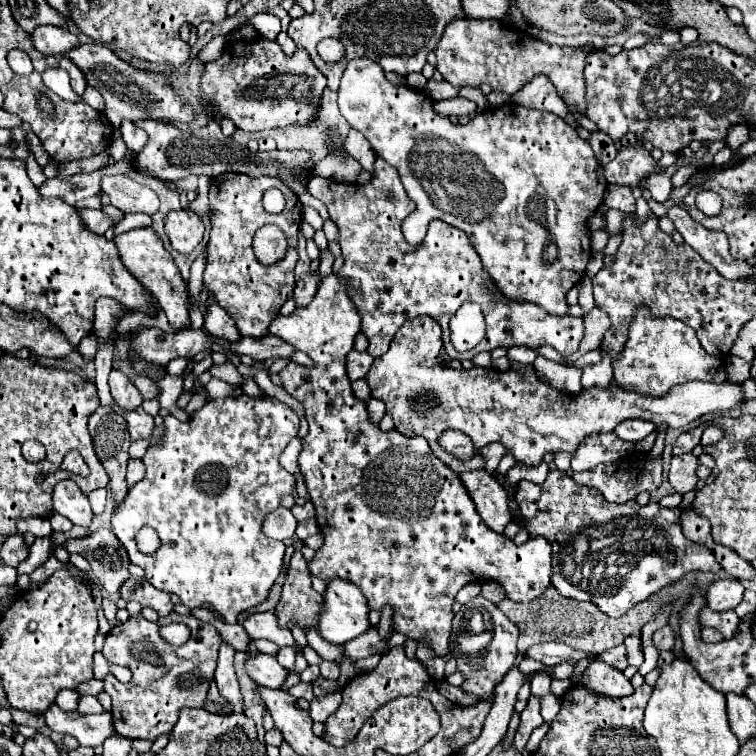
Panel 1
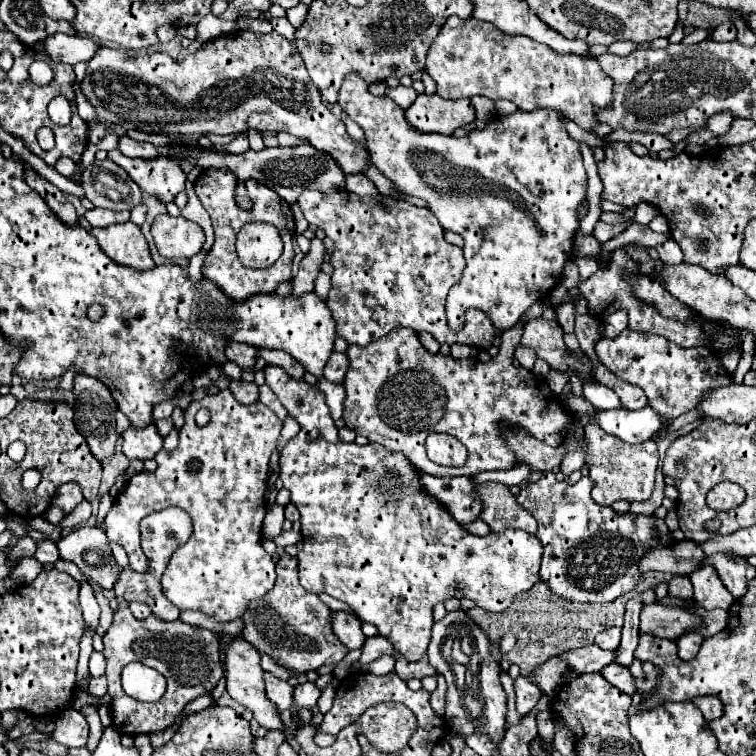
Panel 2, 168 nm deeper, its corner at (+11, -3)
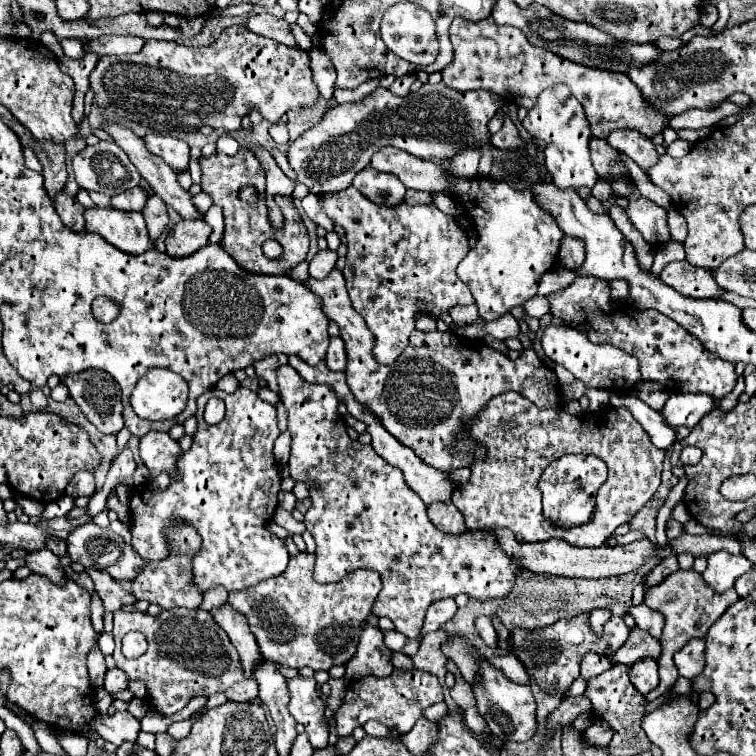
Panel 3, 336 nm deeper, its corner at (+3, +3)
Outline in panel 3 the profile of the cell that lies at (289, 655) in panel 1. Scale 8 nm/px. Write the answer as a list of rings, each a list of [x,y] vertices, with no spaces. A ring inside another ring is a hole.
[[[392,653],[390,663],[394,669],[414,669],[414,663],[410,657],[406,657],[404,653]]]

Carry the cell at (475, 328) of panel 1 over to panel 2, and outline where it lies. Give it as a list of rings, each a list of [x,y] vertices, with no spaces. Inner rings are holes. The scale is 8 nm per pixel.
[[[348,75],[342,89],[340,89],[340,99],[338,99],[342,111],[352,119],[356,121],[362,129],[364,129],[364,135],[366,135],[366,147],[368,151],[372,153],[372,163],[388,177],[396,183],[398,189],[402,189],[404,193],[408,195],[414,195],[414,197],[422,197],[428,201],[430,205],[430,211],[438,217],[440,225],[444,229],[450,229],[454,233],[460,233],[464,237],[464,257],[466,257],[466,267],[464,267],[464,275],[462,279],[450,289],[448,293],[448,303],[446,303],[446,311],[448,311],[448,323],[454,331],[460,331],[464,327],[464,311],[474,307],[474,309],[480,309],[484,313],[488,313],[492,325],[496,331],[506,331],[510,329],[512,325],[518,323],[518,319],[522,317],[522,313],[538,299],[546,297],[550,293],[550,289],[554,285],[560,283],[560,273],[562,273],[562,267],[568,259],[572,259],[572,235],[574,231],[578,229],[578,205],[584,201],[584,195],[586,195],[586,171],[584,171],[584,165],[582,165],[582,153],[580,153],[580,143],[574,141],[566,127],[564,127],[564,115],[556,109],[548,109],[548,107],[540,107],[540,109],[534,109],[534,111],[516,111],[512,115],[506,115],[506,117],[496,117],[492,119],[486,129],[478,131],[474,129],[468,137],[444,137],[444,135],[432,135],[432,133],[414,133],[414,129],[404,121],[404,109],[400,109],[390,97],[374,97],[372,93],[368,93],[368,85],[364,81],[360,81],[360,77],[356,75]]]

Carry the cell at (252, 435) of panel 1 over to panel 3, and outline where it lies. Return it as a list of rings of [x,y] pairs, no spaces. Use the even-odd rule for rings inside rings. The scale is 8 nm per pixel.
[[[238,387],[234,393],[224,393],[220,389],[210,389],[198,397],[198,429],[192,437],[190,451],[178,455],[176,475],[170,479],[170,485],[162,489],[152,489],[142,485],[132,491],[130,499],[130,515],[132,515],[132,549],[144,557],[144,561],[158,561],[168,556],[168,544],[165,531],[176,519],[185,520],[198,529],[202,537],[202,545],[192,559],[192,585],[206,593],[214,587],[224,587],[230,591],[244,591],[248,587],[256,587],[264,579],[280,575],[288,565],[288,551],[284,541],[272,535],[266,529],[266,523],[272,519],[278,507],[278,491],[280,491],[280,473],[278,463],[272,455],[272,447],[276,437],[280,435],[276,425],[276,407],[262,401],[254,391],[246,387]],[[210,397],[220,397],[226,403],[226,415],[218,425],[206,425],[202,419],[204,405]]]

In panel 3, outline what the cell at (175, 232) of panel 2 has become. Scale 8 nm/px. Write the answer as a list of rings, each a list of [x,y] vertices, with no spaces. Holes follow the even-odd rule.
[[[182,219],[166,233],[166,253],[170,257],[186,257],[208,243],[212,227],[204,219]]]

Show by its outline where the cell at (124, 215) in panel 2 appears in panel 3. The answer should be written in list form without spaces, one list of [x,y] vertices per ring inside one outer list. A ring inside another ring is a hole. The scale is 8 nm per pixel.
[[[136,187],[136,189],[132,189],[132,191],[114,195],[110,205],[112,205],[114,209],[120,209],[120,211],[142,211],[144,205],[146,205],[146,199],[148,199],[148,197],[142,193],[142,189]]]

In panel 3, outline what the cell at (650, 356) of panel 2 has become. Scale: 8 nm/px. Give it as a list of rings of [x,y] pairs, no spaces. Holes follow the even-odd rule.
[[[578,277],[570,287],[548,295],[548,301],[550,301],[550,313],[552,315],[562,317],[566,325],[570,325],[578,331],[586,332],[592,343],[610,343],[610,345],[616,345],[616,347],[632,353],[640,363],[642,379],[660,383],[668,393],[706,393],[706,395],[712,395],[714,399],[722,399],[722,397],[730,395],[734,385],[736,385],[736,379],[738,379],[736,365],[732,365],[732,363],[720,359],[716,353],[708,351],[692,333],[688,333],[676,321],[668,319],[666,315],[662,315],[654,309],[640,311],[636,307],[622,305],[622,303],[614,305],[610,301],[608,281],[604,281],[604,279]]]

